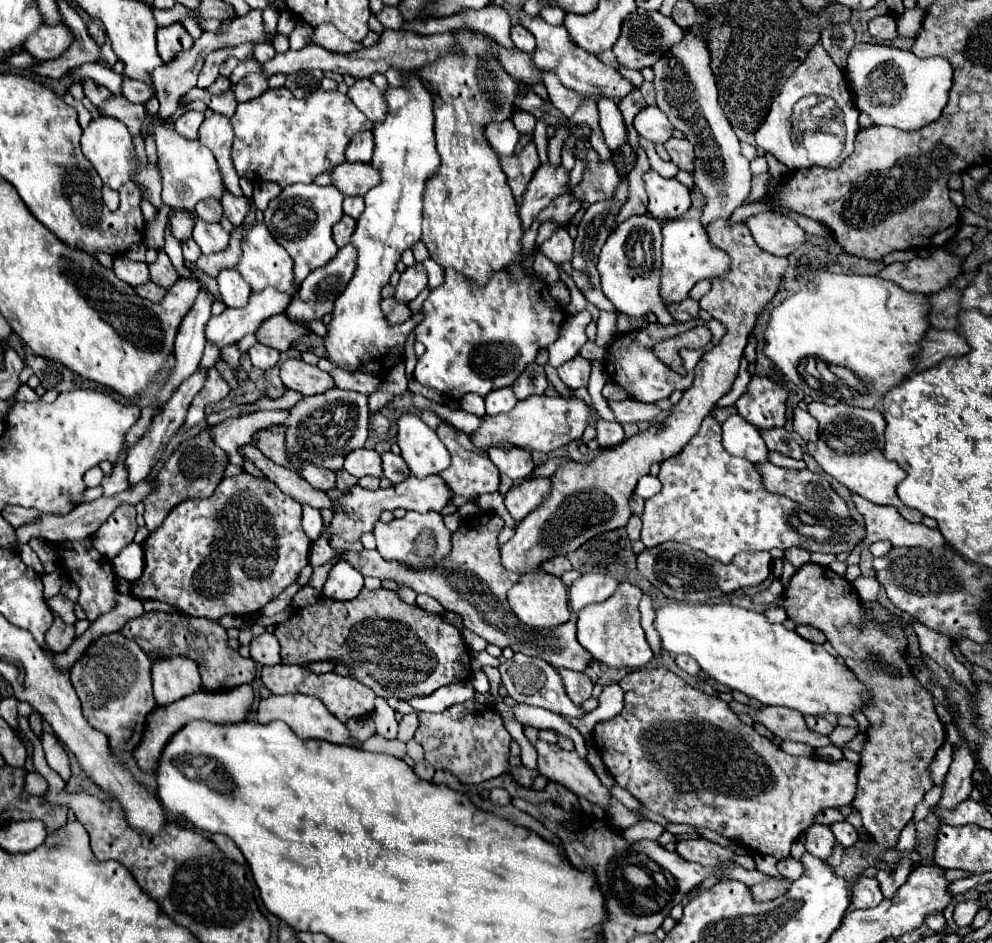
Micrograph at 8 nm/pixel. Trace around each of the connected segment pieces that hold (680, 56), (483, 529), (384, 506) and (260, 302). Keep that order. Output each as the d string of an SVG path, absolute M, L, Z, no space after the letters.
M685 30L683 40L675 44L675 48L669 48L653 66L657 108L695 146L695 186L707 200L701 216L703 226L711 220L729 218L729 214L743 204L751 190L749 160L741 154L739 140L719 106L717 84L709 62L711 58L703 36L693 36Z
M483 512L483 516L469 516L461 520L459 530L453 532L451 542L453 548L447 554L445 562L435 564L433 570L413 570L405 568L405 564L399 564L395 560L385 560L379 556L377 550L361 550L361 552L343 552L339 558L333 558L325 562L323 566L313 568L313 576L309 580L309 586L321 590L331 566L337 560L345 560L351 566L357 568L363 576L373 576L379 580L395 580L401 586L413 588L417 594L429 594L433 596L445 610L457 612L463 618L463 624L467 630L473 634L485 638L489 644L495 644L499 648L511 646L513 652L523 652L527 656L537 656L549 662L553 668L569 668L569 670L579 670L583 672L591 662L593 656L577 642L575 638L575 620L569 620L561 626L555 628L527 628L519 618L511 612L507 604L507 590L519 580L519 574L507 572L501 564L501 554L497 548L497 534L503 528L501 516L495 512Z
M409 476L407 480L403 480L401 484L395 484L391 488L385 490L365 490L361 486L351 486L351 494L339 498L339 504L345 508L345 512L335 512L335 518L331 522L331 530L329 534L325 534L327 538L331 538L333 534L343 536L345 540L359 540L361 534L371 532L373 524L379 520L379 514L383 510L395 510L395 508L405 508L405 510L417 510L417 512L441 512L449 500L451 500L451 490L443 484L441 476L427 476L425 480L417 480L415 476Z
M265 288L261 294L251 294L245 308L225 308L223 314L211 316L205 328L207 342L217 348L225 348L245 334L253 334L259 324L275 314L285 312L291 296L277 292L275 288Z

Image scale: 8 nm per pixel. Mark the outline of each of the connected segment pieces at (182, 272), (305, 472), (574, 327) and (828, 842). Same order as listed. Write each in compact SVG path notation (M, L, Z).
M166 230L165 232L165 245L163 250L169 256L179 276L186 278L197 278L189 269L184 267L181 243L172 236L169 230Z
M305 464L303 466L303 470L299 472L313 488L317 488L317 490L323 490L323 492L327 492L327 490L333 490L335 488L335 472L331 472L331 470L327 470L327 468L319 468L319 466L313 466L313 464Z
M581 310L565 320L559 340L553 346L549 346L549 364L553 368L559 368L567 358L579 354L581 346L587 342L585 326L589 322L591 322L591 314L587 310Z
M813 824L803 832L803 844L805 848L817 856L817 858L827 858L831 848L833 848L836 839L833 836L829 826L821 826L821 824Z

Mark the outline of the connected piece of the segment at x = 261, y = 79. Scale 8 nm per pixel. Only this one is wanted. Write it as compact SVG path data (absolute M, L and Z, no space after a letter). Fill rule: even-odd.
M247 74L237 84L231 84L231 90L233 90L237 102L247 102L251 98L261 96L265 90L269 90L269 86L267 86L267 78L265 76L261 76L261 74Z

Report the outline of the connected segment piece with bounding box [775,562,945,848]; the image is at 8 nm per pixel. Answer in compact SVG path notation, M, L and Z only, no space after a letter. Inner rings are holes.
M813 562L803 564L803 568L795 572L795 576L789 582L789 588L785 590L783 596L777 598L775 606L783 608L787 618L791 618L795 624L807 624L821 630L827 636L827 642L835 648L835 652L857 674L857 678L871 690L873 704L863 710L863 714L869 720L869 728L867 728L867 744L863 746L863 752L861 752L859 784L857 784L857 796L853 800L853 808L859 810L867 834L879 846L895 848L899 842L901 830L913 818L915 806L923 800L925 792L929 792L935 786L929 766L937 750L945 742L945 726L939 726L939 718L937 718L931 694L925 692L925 688L911 676L909 666L903 660L907 638L903 634L903 628L899 626L901 618L897 618L893 626L883 626L875 620L865 618L865 610L861 606L861 598L857 596L855 588L847 580L843 580L843 576L835 574L831 568L825 568ZM859 622L865 622L861 630L857 628Z

